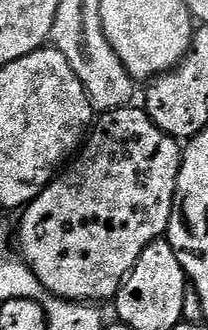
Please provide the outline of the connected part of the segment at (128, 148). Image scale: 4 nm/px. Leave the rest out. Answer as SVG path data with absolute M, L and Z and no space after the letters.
M126 107L98 114L97 120L92 124L89 136L86 138L78 156L47 184L45 191L41 191L41 195L37 195L37 199L30 201L22 210L21 216L23 218L19 221L19 229L17 225L17 247L19 243L17 253L21 260L33 271L33 275L37 275L37 279L50 296L60 297L66 301L81 301L84 303L110 302L119 294L119 288L122 287L125 278L133 271L137 259L141 259L141 251L145 251L145 247L149 247L149 243L160 240L167 232L171 212L175 206L175 192L177 191L177 179L183 162L183 149L176 138L170 137L165 131L161 131L161 127L157 127L153 123L153 119L147 114L146 108L133 108Z

